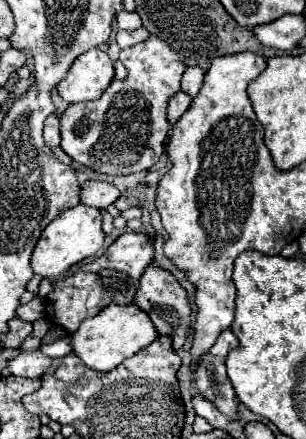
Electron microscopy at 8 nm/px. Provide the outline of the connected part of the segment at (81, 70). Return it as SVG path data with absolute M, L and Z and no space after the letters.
M100 48L88 50L76 64L72 64L64 82L58 84L58 94L74 104L98 100L114 80L114 64Z

